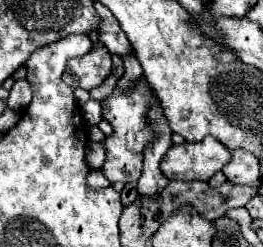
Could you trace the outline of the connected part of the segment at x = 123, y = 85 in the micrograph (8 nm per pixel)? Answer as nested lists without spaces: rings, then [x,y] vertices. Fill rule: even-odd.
[[[127,56],[127,58],[123,58],[124,71],[123,78],[119,80],[119,84],[117,84],[117,88],[119,90],[127,90],[127,88],[131,88],[131,84],[138,78],[138,74],[142,73],[142,67],[135,56]]]

